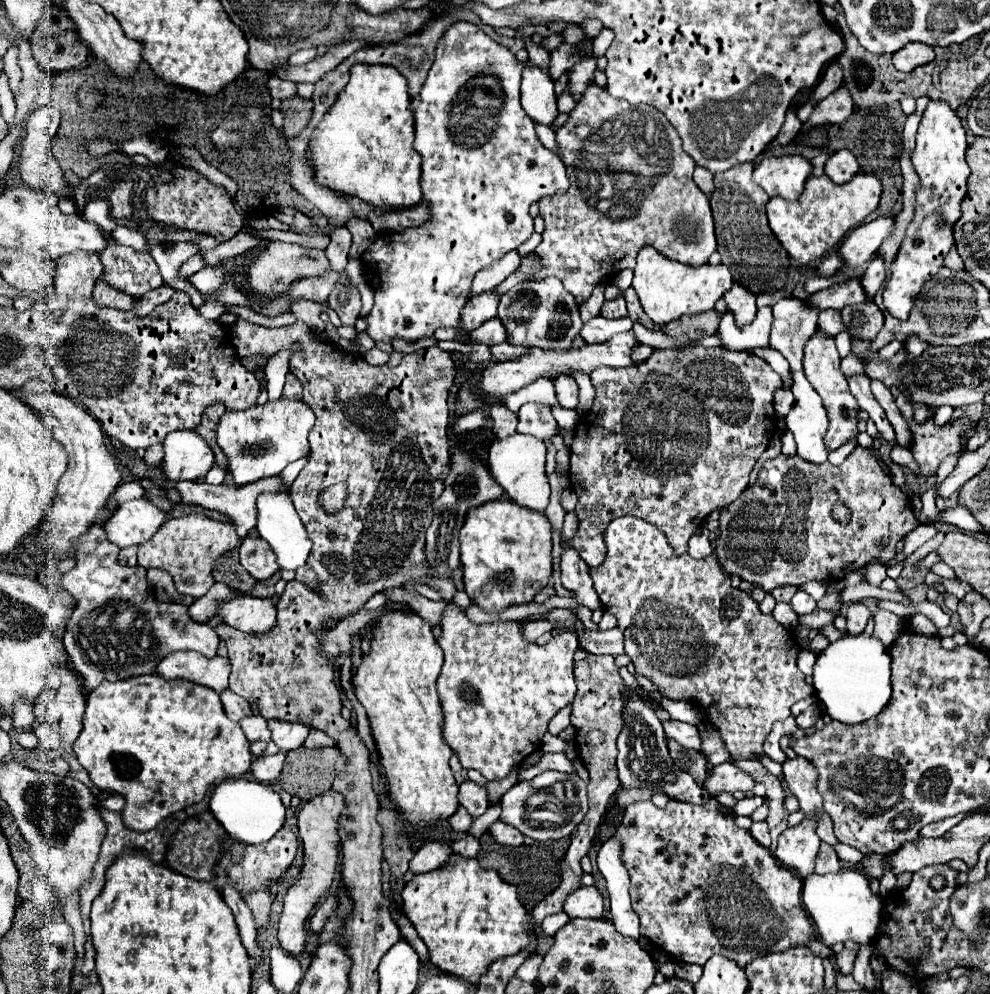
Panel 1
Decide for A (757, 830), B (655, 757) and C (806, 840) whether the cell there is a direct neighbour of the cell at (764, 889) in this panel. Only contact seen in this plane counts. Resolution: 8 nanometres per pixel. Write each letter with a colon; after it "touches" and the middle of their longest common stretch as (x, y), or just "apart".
A: touches (757, 840)
B: touches (686, 802)
C: touches (787, 868)

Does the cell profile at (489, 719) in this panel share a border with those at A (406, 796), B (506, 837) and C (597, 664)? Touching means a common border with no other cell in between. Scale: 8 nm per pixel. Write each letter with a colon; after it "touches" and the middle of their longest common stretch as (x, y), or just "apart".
A: touches (438, 697)
B: apart
C: touches (575, 683)

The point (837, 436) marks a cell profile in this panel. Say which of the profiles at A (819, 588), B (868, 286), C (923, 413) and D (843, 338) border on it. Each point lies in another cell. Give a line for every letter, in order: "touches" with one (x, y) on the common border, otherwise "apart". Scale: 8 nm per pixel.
A: apart
B: apart
C: apart
D: touches (837, 349)

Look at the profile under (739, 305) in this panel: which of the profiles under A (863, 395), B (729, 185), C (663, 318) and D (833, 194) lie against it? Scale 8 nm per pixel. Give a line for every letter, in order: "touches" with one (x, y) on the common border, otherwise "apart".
A: apart
B: touches (746, 288)
C: touches (727, 290)
D: apart

